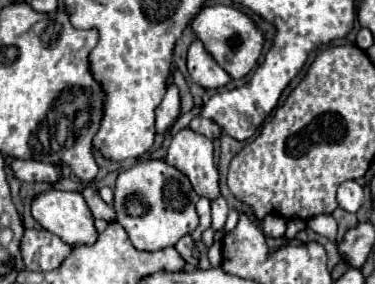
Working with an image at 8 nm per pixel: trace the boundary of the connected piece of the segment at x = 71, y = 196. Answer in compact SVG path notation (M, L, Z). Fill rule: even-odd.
M51 189L39 197L35 197L33 201L33 207L31 207L31 213L35 217L35 221L55 233L57 237L61 237L67 245L71 247L81 247L81 245L93 245L97 241L97 229L93 225L93 215L83 199L81 193L75 193L75 191L59 191L59 189Z

